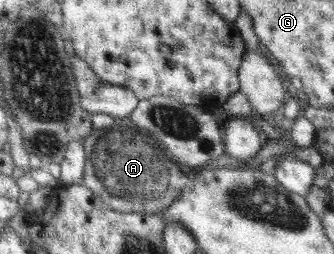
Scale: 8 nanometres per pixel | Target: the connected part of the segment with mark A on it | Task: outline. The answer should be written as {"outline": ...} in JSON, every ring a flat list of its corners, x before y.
{"outline":[[128,116,116,118,115,125,94,128,82,142,87,161,81,183,91,188,108,208,115,211,160,212,195,183,196,175,187,179,187,171,183,171,185,167,180,166,163,143]]}

